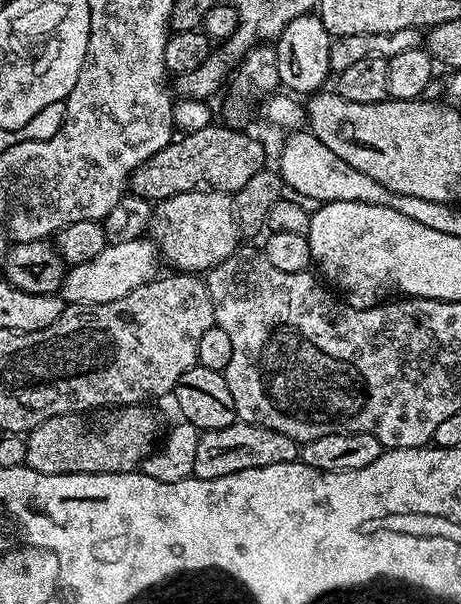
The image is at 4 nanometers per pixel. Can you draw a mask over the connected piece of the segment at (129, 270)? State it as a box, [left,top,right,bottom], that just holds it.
[59,239,159,305]

